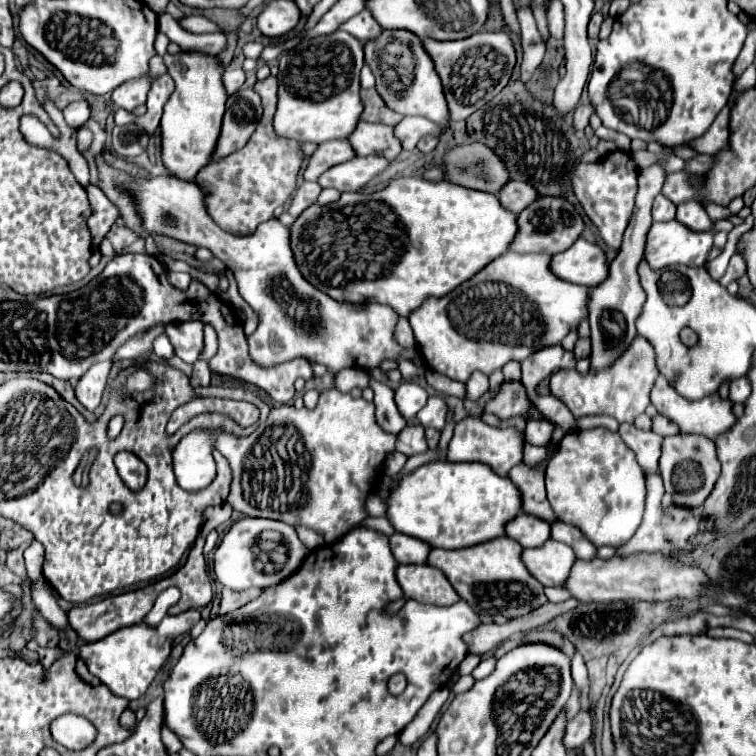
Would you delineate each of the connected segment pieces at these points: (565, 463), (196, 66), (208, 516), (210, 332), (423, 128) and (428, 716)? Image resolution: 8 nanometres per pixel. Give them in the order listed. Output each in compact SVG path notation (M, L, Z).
M605 427L567 433L559 453L547 463L545 485L555 515L579 527L595 547L623 545L641 525L645 475L635 453L621 441L619 433L611 433Z
M187 53L165 55L165 65L169 75L175 79L175 91L165 103L161 117L161 161L167 167L169 175L175 175L183 181L195 181L201 167L211 163L221 119L225 111L227 93L221 83L223 69L217 63L217 57L205 53Z
M225 503L221 507L209 507L205 511L205 517L203 517L203 523L223 523L223 521L229 521L231 517L231 507Z
M205 325L203 351L201 351L199 359L201 359L201 361L209 361L209 359L216 354L217 349L218 341L216 331L211 325Z
M405 117L399 121L399 125L393 127L393 133L401 141L403 151L411 151L423 135L437 135L439 127L425 117Z
M441 687L441 689L437 689L437 691L431 693L431 697L427 699L427 703L419 709L417 717L415 717L415 719L401 731L401 735L399 735L399 741L401 741L405 747L413 745L415 741L419 741L419 739L429 731L433 719L435 719L437 713L441 711L441 707L443 707L443 703L447 701L447 697L449 697L449 687Z

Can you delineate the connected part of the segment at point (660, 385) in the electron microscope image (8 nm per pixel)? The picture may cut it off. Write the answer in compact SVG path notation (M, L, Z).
M665 377L657 379L657 383L651 391L651 403L657 407L657 411L661 415L675 421L683 433L697 433L697 435L705 435L709 439L715 439L717 435L731 429L735 423L735 415L731 413L731 401L729 399L721 401L719 395L715 393L711 397L705 397L703 401L687 401L685 397L679 397L679 393L675 393L675 389L665 381Z

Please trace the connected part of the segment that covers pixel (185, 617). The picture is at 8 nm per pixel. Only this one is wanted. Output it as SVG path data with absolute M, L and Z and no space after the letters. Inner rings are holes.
M191 609L191 611L175 615L175 617L167 615L159 623L159 627L147 627L143 623L131 625L129 629L119 629L101 641L83 645L81 657L87 665L87 669L95 677L99 677L111 689L111 693L115 693L117 697L123 697L127 701L133 701L133 699L139 699L147 691L147 687L155 679L161 665L167 661L173 641L179 635L187 633L199 619L201 619L199 611Z

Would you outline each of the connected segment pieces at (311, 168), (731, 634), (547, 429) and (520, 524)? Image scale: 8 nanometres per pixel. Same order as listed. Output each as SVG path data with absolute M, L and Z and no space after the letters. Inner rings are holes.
M327 141L323 145L317 145L315 153L309 157L309 163L305 167L303 177L307 181L317 181L317 177L327 171L333 165L339 165L343 161L349 161L351 157L355 157L355 151L351 149L351 145L347 145L349 141Z
M715 627L715 629L709 629L707 635L711 635L711 637L729 637L729 639L739 639L739 641L745 641L745 643L753 643L753 637L749 633L743 633L739 629L731 629L731 627Z
M539 419L539 421L529 421L527 423L527 443L531 445L547 445L553 437L553 431L555 431L555 425L551 425L547 419Z
M521 513L507 523L507 537L515 539L521 547L541 547L551 537L551 527L539 517Z

